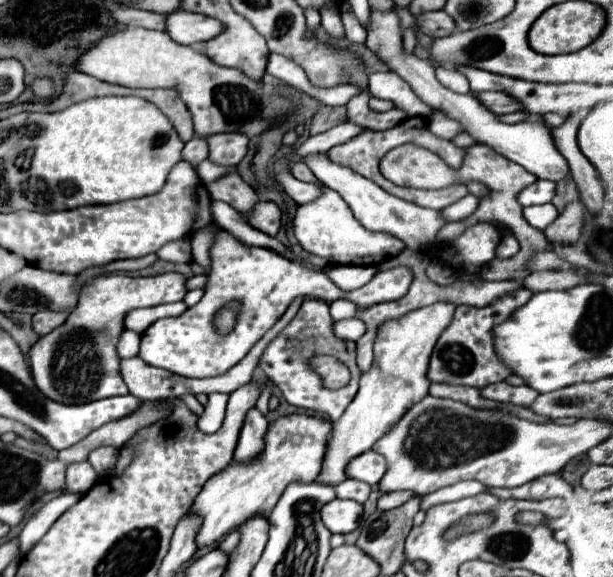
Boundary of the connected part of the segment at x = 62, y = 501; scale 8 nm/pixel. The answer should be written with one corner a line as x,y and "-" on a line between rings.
61,494
55,500
47,502
35,516
31,516
31,520
25,524
23,532
19,534
19,550
21,556
25,556
41,538
43,534
51,528
51,524
67,510
67,506
75,504
81,496
79,494

